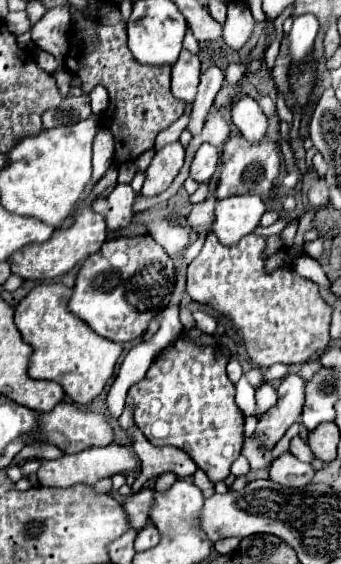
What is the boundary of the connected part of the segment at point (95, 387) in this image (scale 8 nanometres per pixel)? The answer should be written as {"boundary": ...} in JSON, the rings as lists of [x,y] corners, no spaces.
{"boundary":[[[62,282],[36,284],[16,306],[16,326],[26,344],[34,348],[28,374],[38,380],[54,380],[78,404],[92,402],[114,374],[122,344],[98,336],[86,322],[68,310],[72,288]]]}

